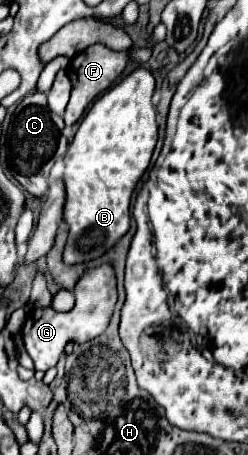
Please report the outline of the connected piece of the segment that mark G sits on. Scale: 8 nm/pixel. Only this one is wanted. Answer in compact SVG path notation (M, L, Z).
M102 265L98 269L88 271L78 281L78 285L74 289L74 297L76 297L76 305L68 313L58 313L54 309L40 309L40 307L30 309L26 323L22 327L22 339L24 339L24 347L26 347L28 355L34 361L36 371L46 371L46 369L54 367L68 341L86 343L88 339L94 339L96 335L100 335L100 331L106 329L106 325L112 317L112 311L114 311L114 303L116 303L114 269L110 265Z

